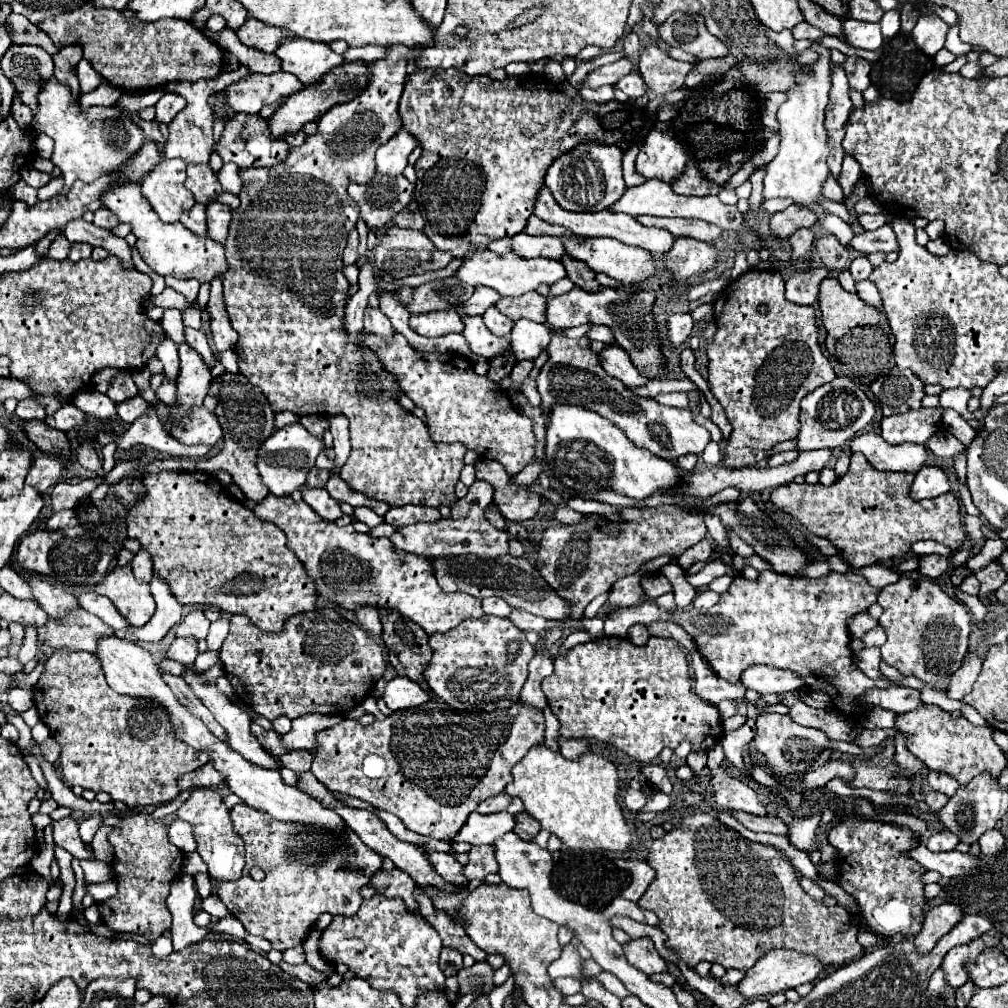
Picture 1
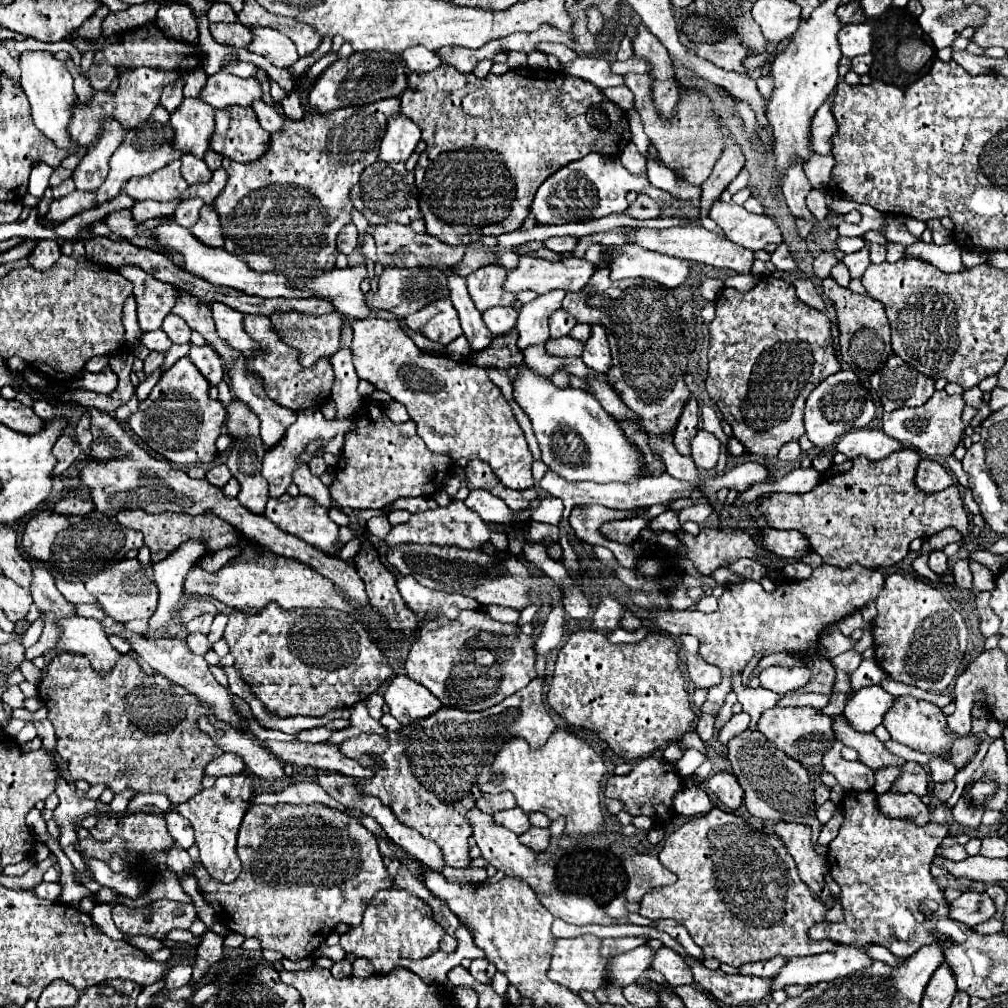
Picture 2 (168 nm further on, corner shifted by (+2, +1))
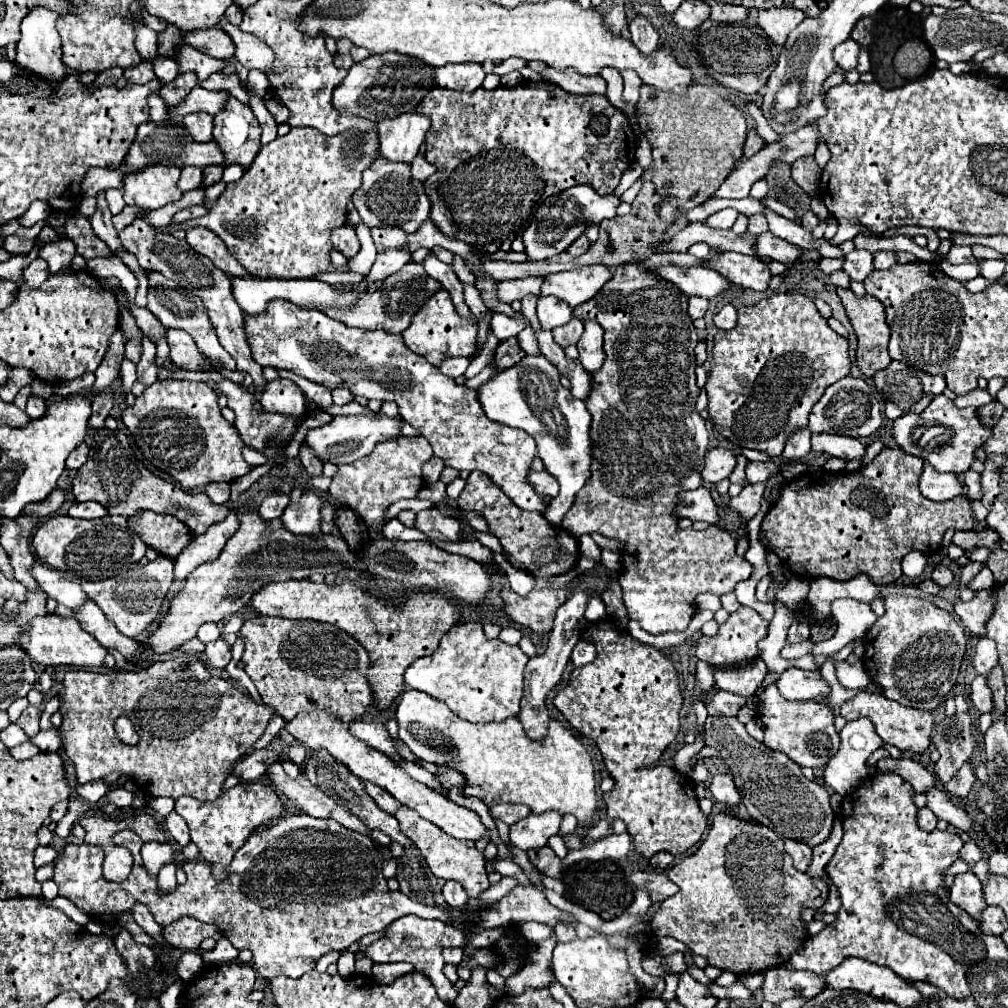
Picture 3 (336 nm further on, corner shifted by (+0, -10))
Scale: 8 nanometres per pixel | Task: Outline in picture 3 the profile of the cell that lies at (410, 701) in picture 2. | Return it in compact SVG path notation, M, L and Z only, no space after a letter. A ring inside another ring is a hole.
M407 688L401 694L401 702L397 706L395 718L399 722L401 740L409 746L409 750L419 760L425 760L437 766L449 766L465 776L465 796L475 796L483 800L487 806L495 806L501 802L527 804L533 814L541 814L545 810L557 810L561 814L573 814L579 820L579 824L589 822L591 816L595 814L597 796L595 796L595 772L593 772L591 756L585 750L585 746L573 736L573 732L567 730L557 720L549 722L547 738L537 742L525 734L517 716L507 718L503 722L471 724L453 716L445 702L411 688Z

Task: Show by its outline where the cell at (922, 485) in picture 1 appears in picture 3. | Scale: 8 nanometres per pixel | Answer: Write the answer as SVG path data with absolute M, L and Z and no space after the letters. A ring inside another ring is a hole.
M925 464L919 488L925 498L935 500L935 502L945 502L963 494L963 484L959 482L955 474L941 474L933 470L933 466L929 464Z

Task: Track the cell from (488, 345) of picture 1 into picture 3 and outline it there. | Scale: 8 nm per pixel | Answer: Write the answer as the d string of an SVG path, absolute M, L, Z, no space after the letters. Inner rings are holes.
M431 252L431 254L427 254L427 258L423 260L423 268L425 268L425 272L427 272L431 278L439 280L441 286L451 294L451 300L453 300L453 304L457 306L457 312L459 312L463 318L467 318L467 320L471 320L471 322L477 322L477 318L473 316L473 312L467 308L467 304L465 304L465 300L463 300L463 284L461 284L459 278L455 276L451 264L445 264L445 262L437 260L437 256Z

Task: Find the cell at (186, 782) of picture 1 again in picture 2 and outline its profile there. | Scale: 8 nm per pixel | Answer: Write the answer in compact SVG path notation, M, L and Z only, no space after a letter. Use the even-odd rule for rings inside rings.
M225 753L223 757L213 759L213 761L205 767L205 775L211 775L211 777L235 775L235 773L241 773L243 769L245 769L245 763L243 763L243 759L239 759L239 755Z

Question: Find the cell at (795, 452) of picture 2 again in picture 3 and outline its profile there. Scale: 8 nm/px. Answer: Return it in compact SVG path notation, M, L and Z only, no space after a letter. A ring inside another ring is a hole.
M807 426L801 428L801 430L797 430L795 434L791 434L791 438L787 440L785 450L783 450L785 462L797 462L797 460L801 460L803 456L807 456L809 450L811 450L809 438L811 438L811 434L809 434L809 428L807 428Z

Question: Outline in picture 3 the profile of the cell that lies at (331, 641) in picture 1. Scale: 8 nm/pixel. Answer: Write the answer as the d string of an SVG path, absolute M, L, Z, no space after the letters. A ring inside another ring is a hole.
M251 616L245 620L245 672L257 686L261 700L273 706L283 720L293 720L303 710L331 710L341 722L353 722L373 702L367 682L367 650L337 626L315 620L287 620Z

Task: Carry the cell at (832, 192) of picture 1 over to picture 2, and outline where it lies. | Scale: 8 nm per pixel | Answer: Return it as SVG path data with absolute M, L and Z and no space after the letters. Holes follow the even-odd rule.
M813 153L811 159L805 163L805 175L811 183L813 189L819 189L819 191L827 191L827 183L831 181L831 171L835 167L835 159L833 155L817 155Z

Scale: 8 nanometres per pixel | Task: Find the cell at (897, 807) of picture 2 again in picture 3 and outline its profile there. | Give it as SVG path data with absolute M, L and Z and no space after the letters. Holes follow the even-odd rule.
M929 808L919 810L919 826L923 830L935 830L937 828L937 816Z

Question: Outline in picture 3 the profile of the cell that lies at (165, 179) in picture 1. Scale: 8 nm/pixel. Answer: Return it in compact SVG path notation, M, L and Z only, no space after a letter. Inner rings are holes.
M153 164L135 172L123 174L123 196L127 204L141 206L145 210L161 208L181 198L177 188L179 168Z

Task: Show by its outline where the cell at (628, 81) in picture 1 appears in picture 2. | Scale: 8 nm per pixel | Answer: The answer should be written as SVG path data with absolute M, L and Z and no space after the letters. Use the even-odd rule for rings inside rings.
M581 55L575 61L567 63L563 67L563 71L569 73L569 75L581 77L581 79L593 83L599 89L625 85L625 77L613 75L609 71L609 62L606 62L606 59L603 59L603 57L587 57L587 55Z

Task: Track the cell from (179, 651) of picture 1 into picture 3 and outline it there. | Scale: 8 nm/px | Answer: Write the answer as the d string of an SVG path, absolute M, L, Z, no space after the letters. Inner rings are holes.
M219 638L219 640L207 644L203 656L207 660L207 666L223 670L229 664L229 660L231 660L231 646L223 638Z

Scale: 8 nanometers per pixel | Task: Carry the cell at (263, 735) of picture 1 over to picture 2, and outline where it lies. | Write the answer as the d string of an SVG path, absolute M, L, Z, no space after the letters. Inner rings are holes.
M265 741L263 743L277 759L283 763L291 763L295 767L317 767L317 769L331 769L341 771L343 775L353 777L371 777L373 771L369 767L361 767L355 759L345 757L337 745L325 745L325 743L301 743L301 741Z

